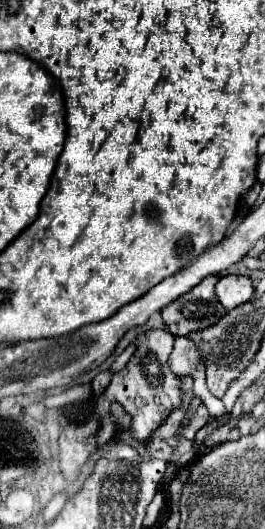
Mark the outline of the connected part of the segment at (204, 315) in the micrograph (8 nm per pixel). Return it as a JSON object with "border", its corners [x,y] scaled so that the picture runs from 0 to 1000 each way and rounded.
{"border":[[[777,522],[747,541],[611,586],[611,601],[634,612],[642,631],[702,635],[777,624],[853,594],[853,582],[808,556],[815,533],[823,522]]]}

